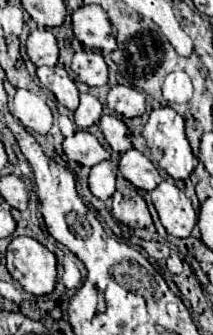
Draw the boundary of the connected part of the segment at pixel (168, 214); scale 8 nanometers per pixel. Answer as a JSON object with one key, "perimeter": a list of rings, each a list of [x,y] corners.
{"perimeter":[[[161,181],[151,191],[151,201],[159,213],[159,219],[167,233],[173,237],[189,237],[197,223],[197,213],[191,199],[171,181]]]}

